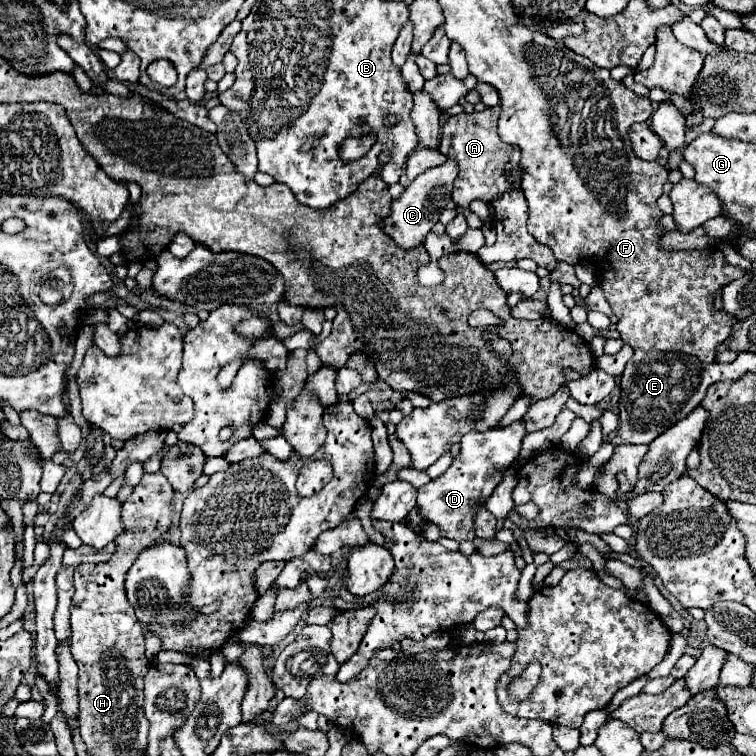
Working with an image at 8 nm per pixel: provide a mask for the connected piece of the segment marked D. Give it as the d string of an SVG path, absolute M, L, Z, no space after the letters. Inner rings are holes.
M514 422L508 428L492 428L492 432L468 432L462 438L462 450L454 458L452 466L438 478L430 480L418 490L416 508L424 522L436 524L444 538L456 542L474 540L474 516L478 506L494 492L502 482L508 466L518 458L524 438L524 422Z

